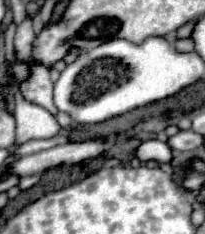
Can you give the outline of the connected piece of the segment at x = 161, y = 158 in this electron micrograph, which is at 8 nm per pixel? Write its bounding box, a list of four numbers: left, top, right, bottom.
[135,139,173,163]

